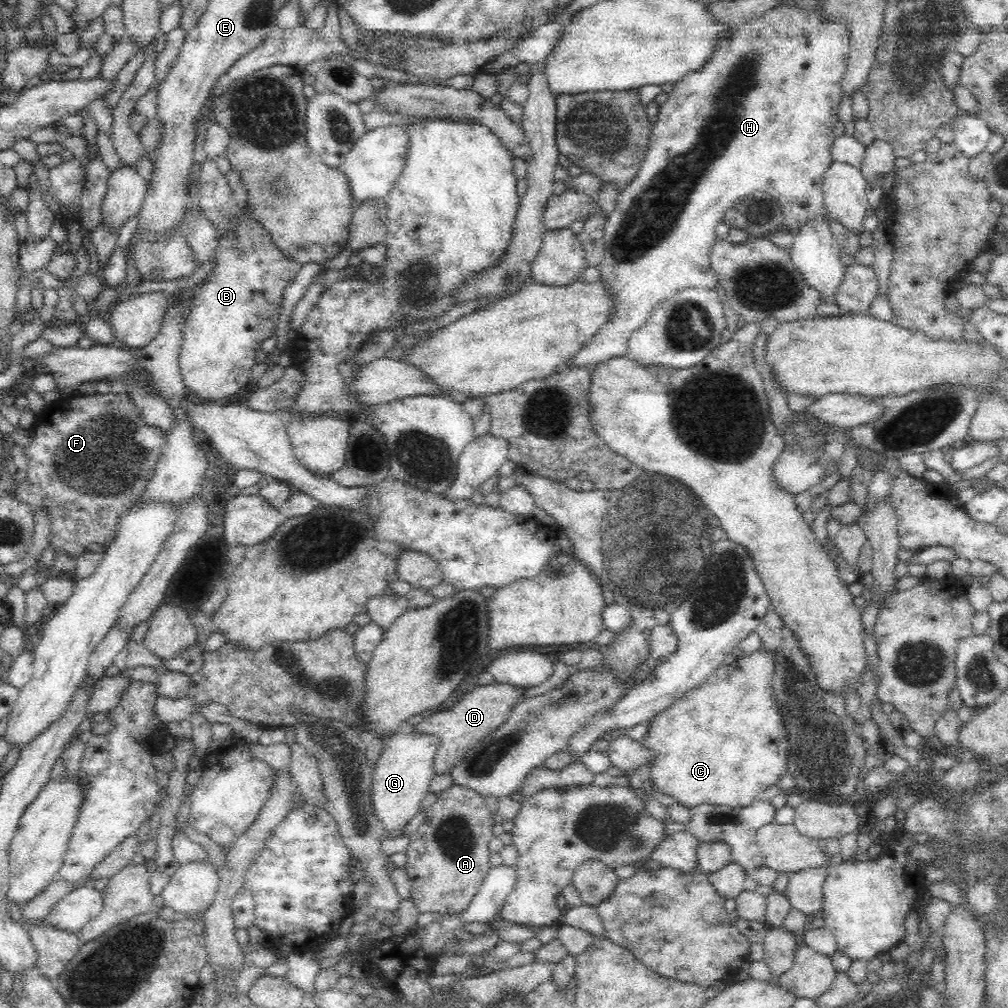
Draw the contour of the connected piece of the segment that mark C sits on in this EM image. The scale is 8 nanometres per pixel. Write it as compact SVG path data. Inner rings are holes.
M764 646L758 647L749 655L744 655L742 658L738 658L738 660L734 660L732 664L722 663L707 680L704 680L702 684L698 685L698 688L694 688L694 690L682 696L666 712L657 714L649 722L648 734L642 742L657 757L656 763L652 764L646 773L646 778L653 782L653 787L658 787L663 794L672 797L676 802L686 808L694 808L698 804L718 804L728 806L729 808L744 808L744 806L754 804L759 797L762 797L763 792L767 788L778 785L780 778L786 774L790 742L785 717L782 716L781 708L778 707L778 701L774 697L773 672L775 666L774 653Z

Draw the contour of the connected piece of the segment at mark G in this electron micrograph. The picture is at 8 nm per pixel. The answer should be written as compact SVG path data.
M394 733L384 741L384 748L373 771L373 806L384 824L386 837L395 836L406 823L421 812L421 802L429 794L430 780L435 776L435 757L440 745L433 733Z

